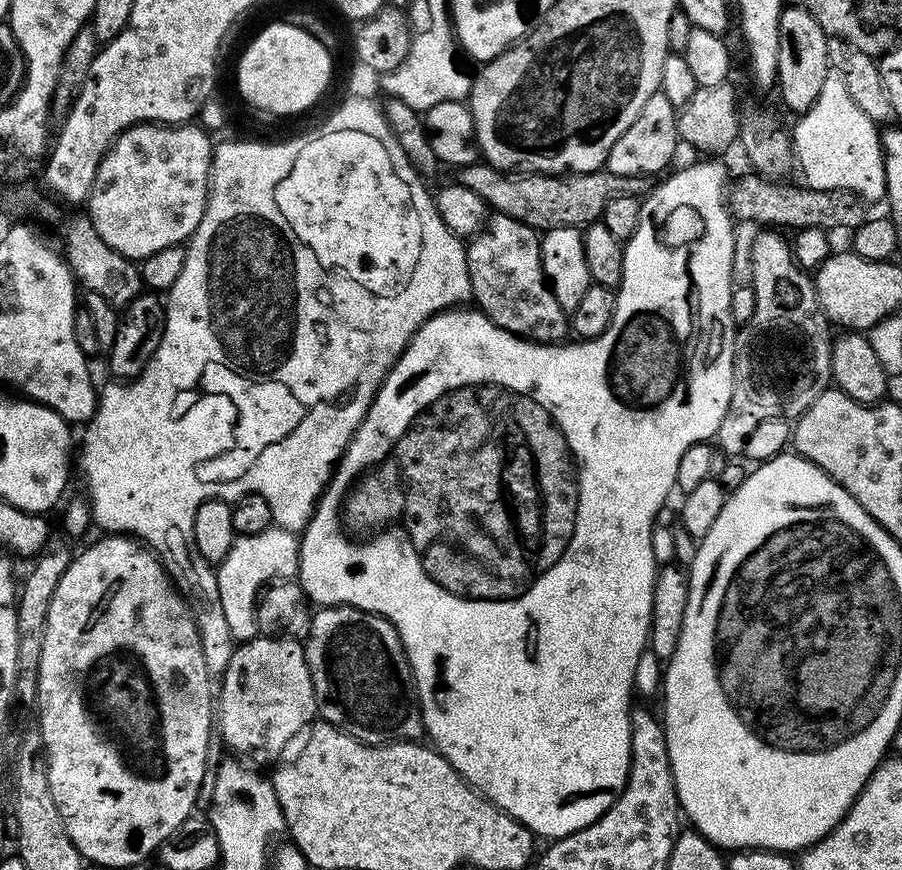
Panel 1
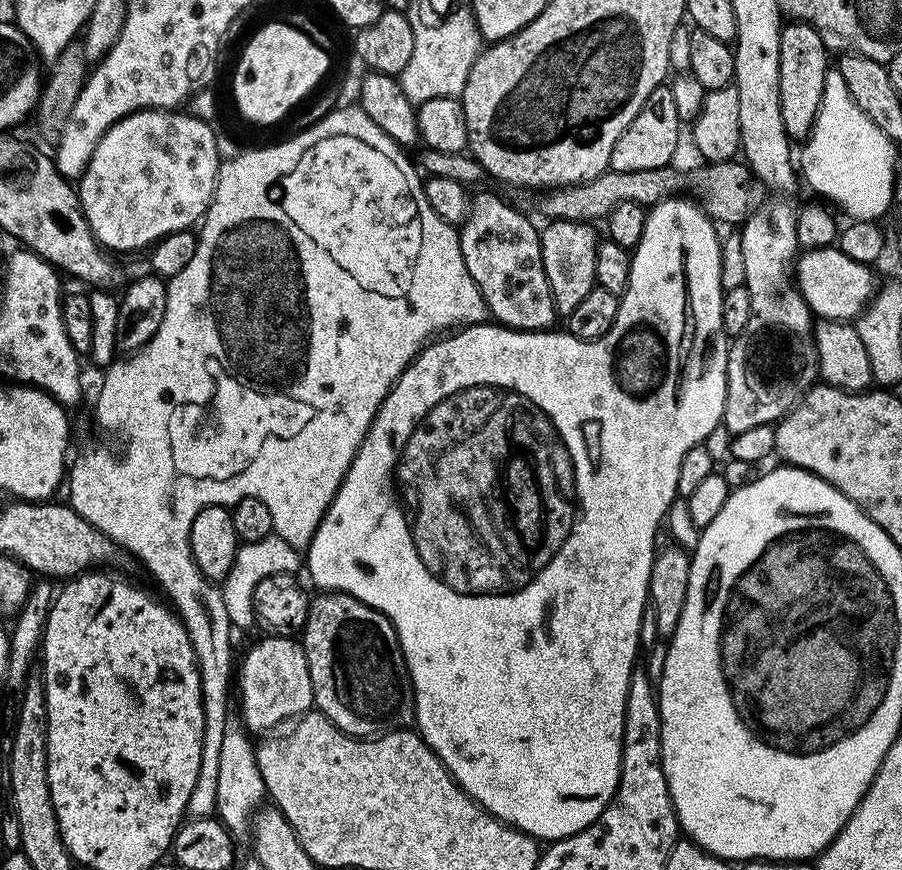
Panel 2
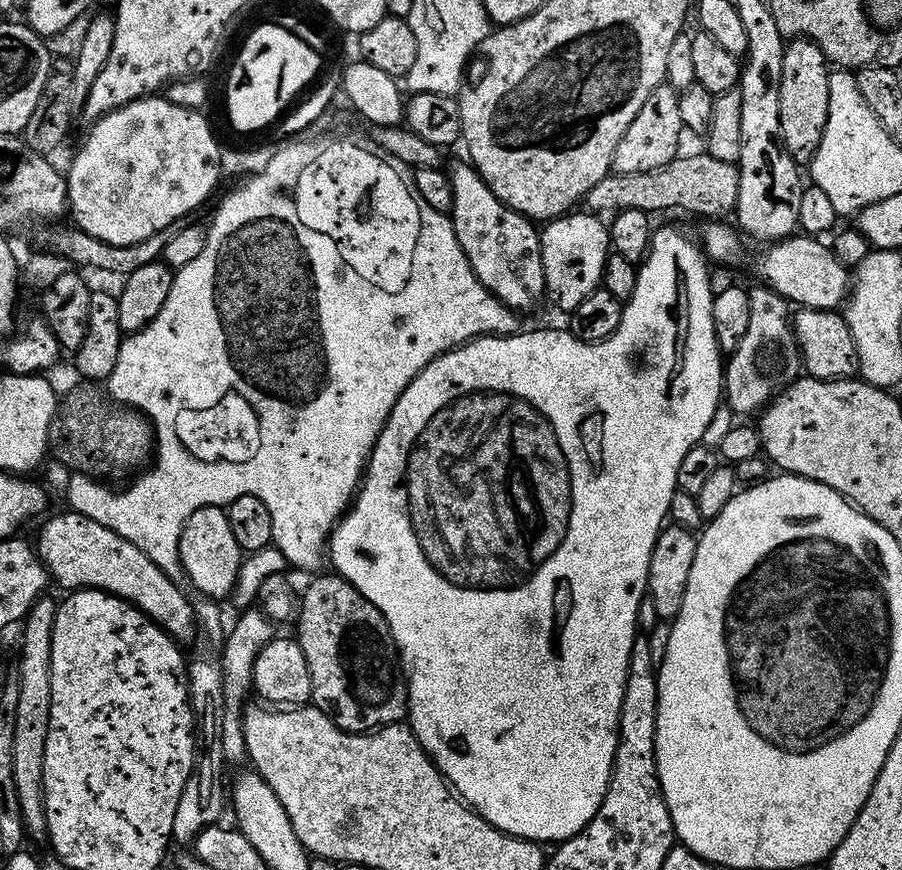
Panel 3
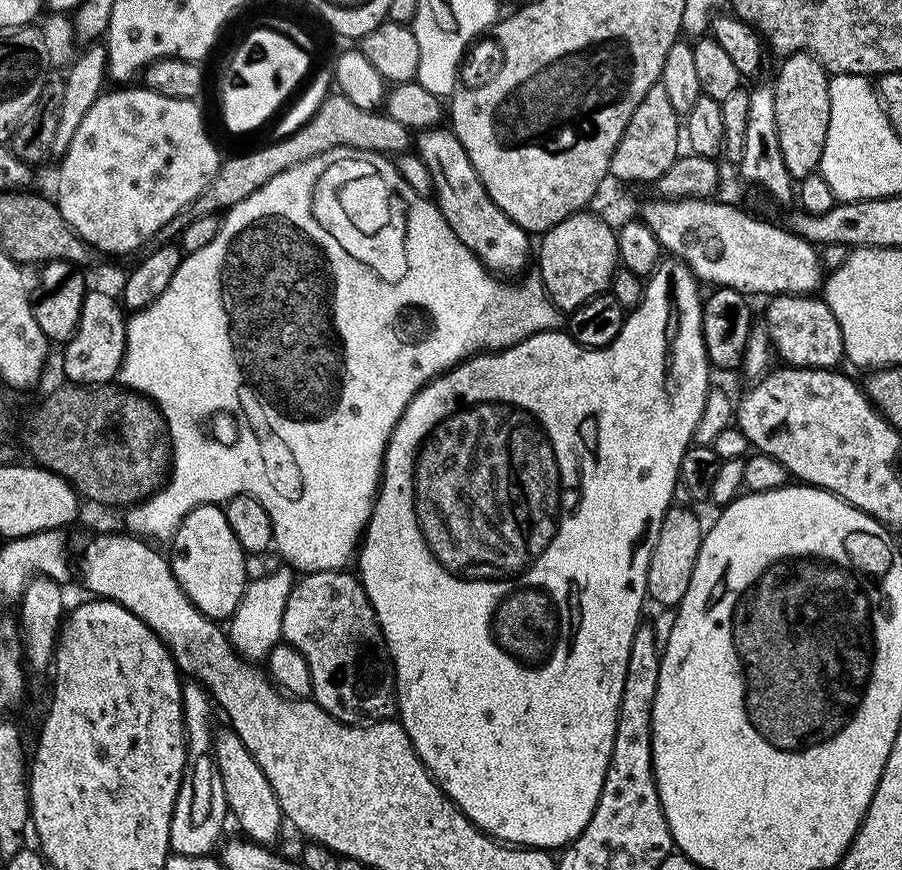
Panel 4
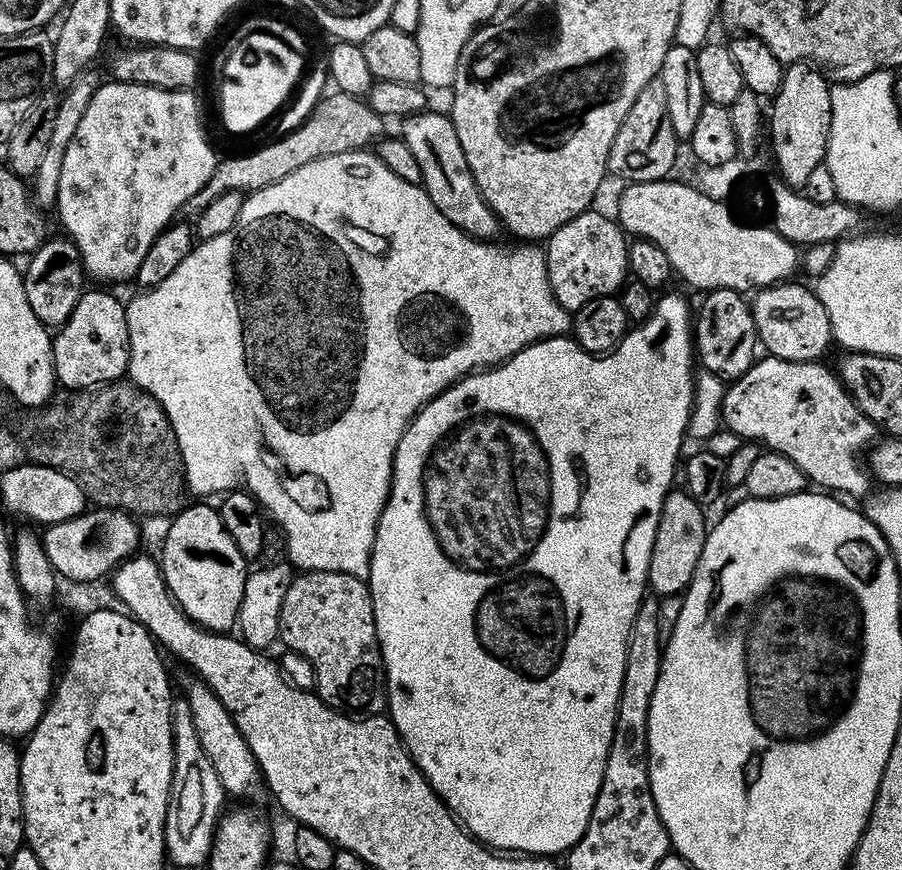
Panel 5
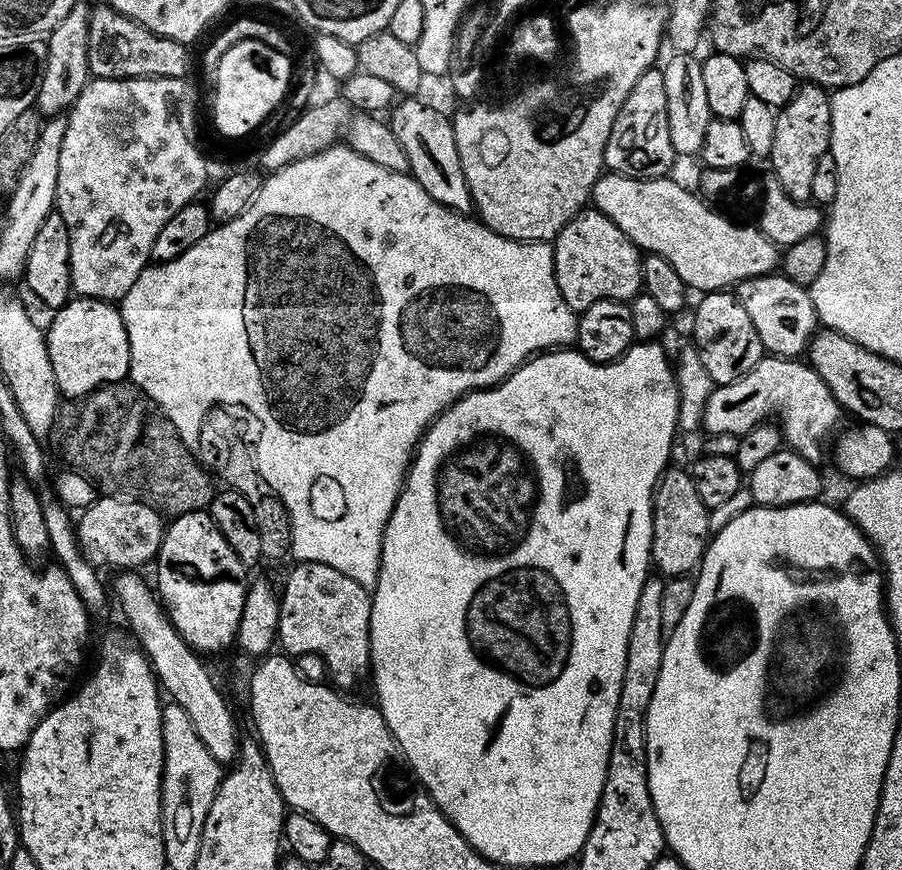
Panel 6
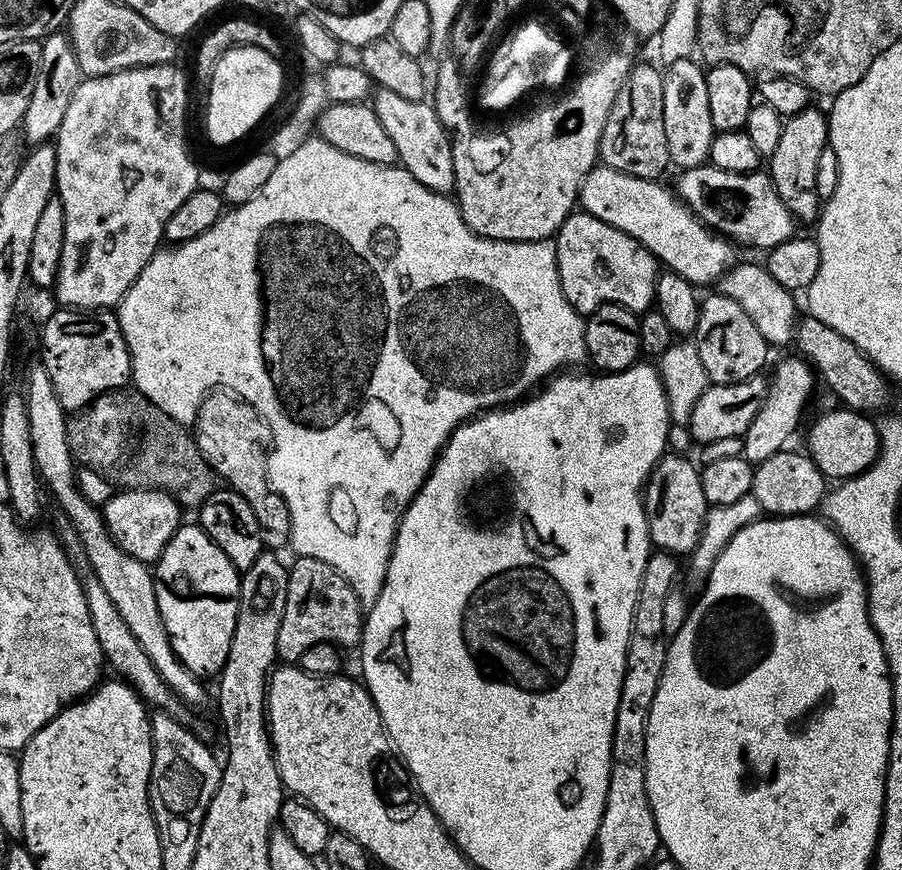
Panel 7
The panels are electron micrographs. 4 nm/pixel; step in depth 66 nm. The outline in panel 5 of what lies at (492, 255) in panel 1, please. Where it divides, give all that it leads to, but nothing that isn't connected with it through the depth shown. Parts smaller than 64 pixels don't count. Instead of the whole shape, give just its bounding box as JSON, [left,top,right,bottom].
[399,110,502,241]

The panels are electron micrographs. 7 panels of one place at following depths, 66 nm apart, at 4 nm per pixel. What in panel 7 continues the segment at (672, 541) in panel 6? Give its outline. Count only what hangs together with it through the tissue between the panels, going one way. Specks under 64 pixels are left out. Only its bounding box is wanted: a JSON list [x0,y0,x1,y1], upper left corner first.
[642,452,710,558]

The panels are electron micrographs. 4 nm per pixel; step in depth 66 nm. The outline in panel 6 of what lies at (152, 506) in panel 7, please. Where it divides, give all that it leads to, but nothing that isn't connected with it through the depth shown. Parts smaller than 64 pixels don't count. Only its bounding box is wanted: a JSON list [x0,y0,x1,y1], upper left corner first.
[75,495,166,570]

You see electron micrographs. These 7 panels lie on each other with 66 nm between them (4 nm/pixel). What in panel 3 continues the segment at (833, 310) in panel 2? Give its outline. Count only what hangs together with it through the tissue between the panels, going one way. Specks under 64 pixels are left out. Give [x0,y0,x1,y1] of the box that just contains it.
[760,234,850,309]

